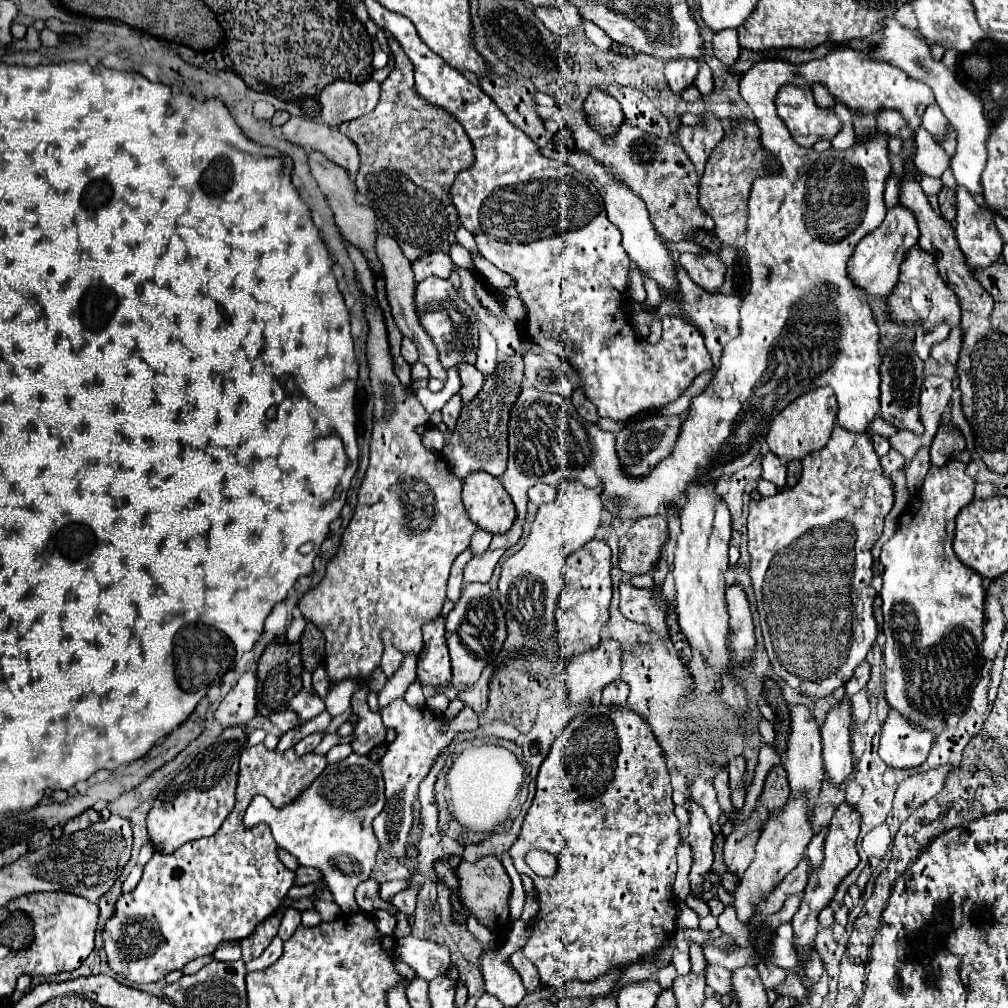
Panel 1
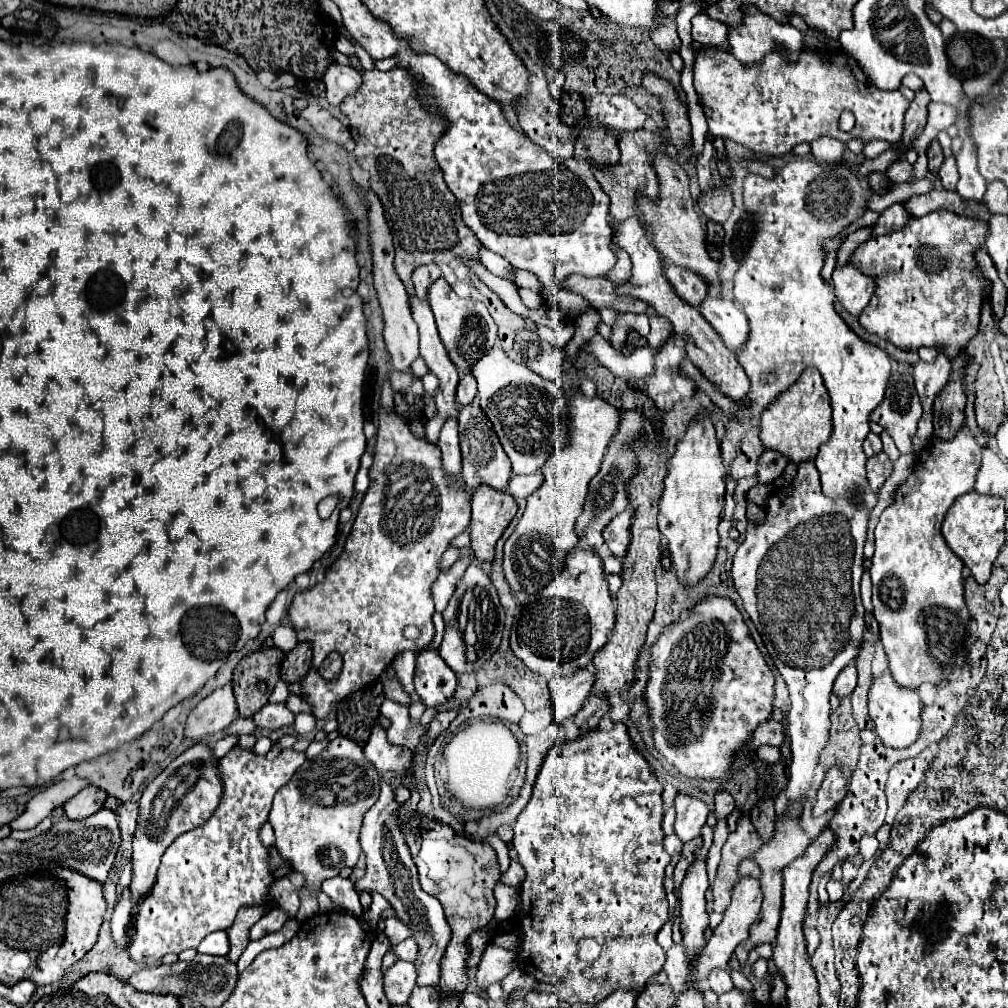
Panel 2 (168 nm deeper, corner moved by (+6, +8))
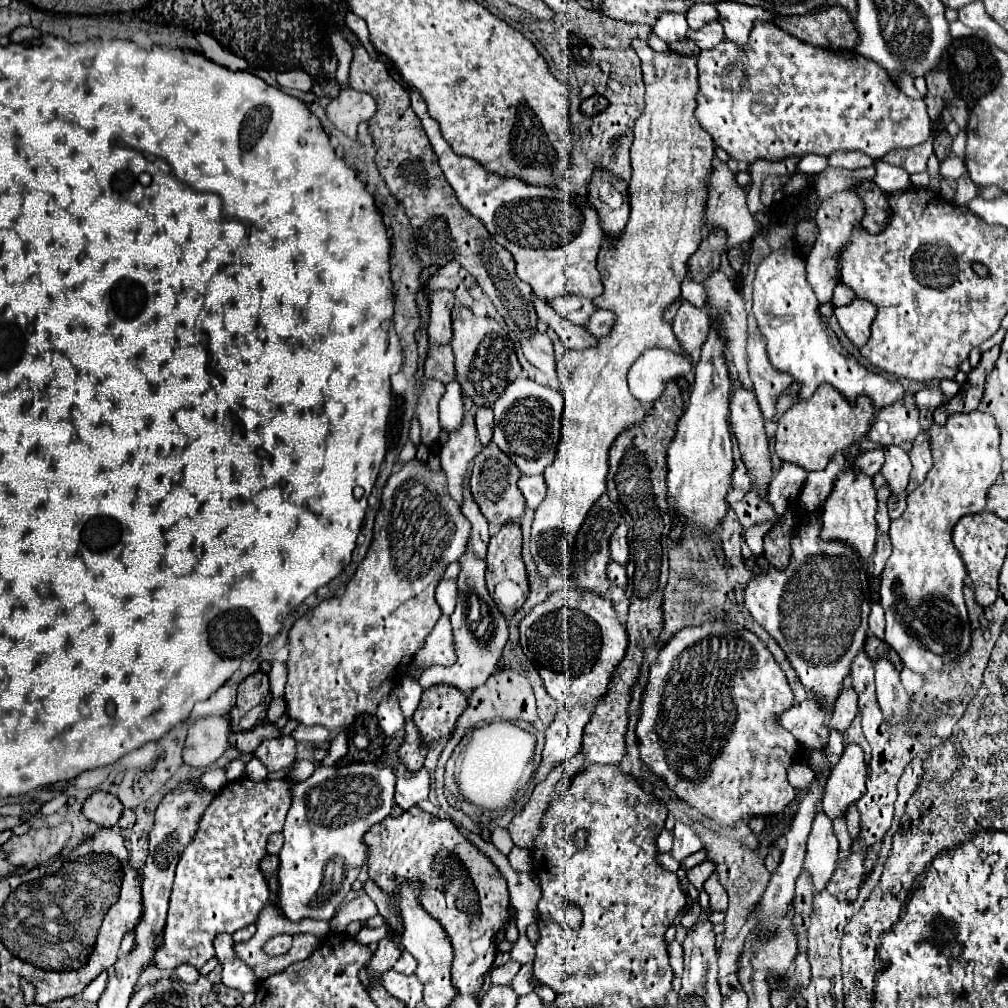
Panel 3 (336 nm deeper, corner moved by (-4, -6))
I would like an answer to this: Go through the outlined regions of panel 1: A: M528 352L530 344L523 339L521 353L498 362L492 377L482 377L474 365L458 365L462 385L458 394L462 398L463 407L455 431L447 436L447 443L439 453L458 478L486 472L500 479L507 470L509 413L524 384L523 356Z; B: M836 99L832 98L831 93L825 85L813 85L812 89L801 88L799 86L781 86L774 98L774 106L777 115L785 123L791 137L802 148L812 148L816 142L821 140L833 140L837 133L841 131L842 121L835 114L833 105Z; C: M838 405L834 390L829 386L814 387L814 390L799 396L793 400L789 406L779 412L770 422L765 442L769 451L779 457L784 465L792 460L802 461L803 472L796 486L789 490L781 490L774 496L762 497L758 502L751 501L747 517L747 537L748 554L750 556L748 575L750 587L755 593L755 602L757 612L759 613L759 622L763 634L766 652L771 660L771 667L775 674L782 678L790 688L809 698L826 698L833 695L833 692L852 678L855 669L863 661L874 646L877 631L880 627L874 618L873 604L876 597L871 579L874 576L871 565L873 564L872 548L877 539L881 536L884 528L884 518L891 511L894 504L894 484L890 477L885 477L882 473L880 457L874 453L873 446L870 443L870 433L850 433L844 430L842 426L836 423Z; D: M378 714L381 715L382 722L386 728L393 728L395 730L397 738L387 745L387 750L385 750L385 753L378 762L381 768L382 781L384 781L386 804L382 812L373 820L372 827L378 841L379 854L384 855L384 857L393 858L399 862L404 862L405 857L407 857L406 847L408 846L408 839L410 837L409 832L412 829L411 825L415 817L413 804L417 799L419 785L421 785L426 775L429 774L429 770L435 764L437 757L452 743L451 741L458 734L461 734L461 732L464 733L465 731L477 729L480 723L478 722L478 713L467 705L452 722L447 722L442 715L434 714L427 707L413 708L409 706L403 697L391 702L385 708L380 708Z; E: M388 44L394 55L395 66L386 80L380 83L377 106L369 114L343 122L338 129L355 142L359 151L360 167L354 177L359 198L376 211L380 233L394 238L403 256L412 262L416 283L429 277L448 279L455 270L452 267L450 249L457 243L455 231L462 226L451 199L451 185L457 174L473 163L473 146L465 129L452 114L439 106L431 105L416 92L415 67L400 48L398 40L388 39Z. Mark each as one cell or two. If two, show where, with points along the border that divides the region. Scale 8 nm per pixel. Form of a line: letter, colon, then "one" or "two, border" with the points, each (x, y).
A: two, border (486, 377), (479, 392), (463, 405)
B: two, border (812, 89), (814, 99), (821, 106), (832, 107)
C: two, border (836, 423), (826, 443), (820, 449), (814, 450), (802, 461)
D: one
E: two, border (449, 255), (444, 252), (433, 252), (426, 256), (421, 256), (412, 262)

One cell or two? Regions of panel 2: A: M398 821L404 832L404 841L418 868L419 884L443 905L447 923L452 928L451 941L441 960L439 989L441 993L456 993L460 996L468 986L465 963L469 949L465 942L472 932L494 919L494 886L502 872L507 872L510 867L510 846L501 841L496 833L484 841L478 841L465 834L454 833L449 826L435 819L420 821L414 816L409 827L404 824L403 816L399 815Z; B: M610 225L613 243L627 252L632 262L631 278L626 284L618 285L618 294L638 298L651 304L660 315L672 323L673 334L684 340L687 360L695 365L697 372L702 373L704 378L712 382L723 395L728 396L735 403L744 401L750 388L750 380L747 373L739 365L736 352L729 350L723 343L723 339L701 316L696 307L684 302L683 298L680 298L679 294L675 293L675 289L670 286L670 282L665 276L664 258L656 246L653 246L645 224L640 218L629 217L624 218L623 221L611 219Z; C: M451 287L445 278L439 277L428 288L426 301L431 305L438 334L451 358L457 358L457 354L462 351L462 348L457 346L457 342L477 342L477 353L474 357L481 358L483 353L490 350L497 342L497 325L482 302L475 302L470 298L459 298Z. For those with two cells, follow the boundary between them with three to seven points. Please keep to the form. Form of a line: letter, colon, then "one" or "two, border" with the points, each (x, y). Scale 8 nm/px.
A: two, border (484, 841), (494, 851), (501, 872)
B: one
C: one

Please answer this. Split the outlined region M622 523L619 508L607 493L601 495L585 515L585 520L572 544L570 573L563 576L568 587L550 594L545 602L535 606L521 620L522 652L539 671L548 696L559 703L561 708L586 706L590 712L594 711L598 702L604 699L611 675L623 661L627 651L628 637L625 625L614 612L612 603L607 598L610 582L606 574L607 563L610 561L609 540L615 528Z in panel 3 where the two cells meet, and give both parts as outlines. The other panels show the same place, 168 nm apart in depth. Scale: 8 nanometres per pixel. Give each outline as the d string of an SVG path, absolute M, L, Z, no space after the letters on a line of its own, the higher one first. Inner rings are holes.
M607 493L601 495L585 515L585 520L572 544L570 573L563 576L568 588L607 597L607 593L610 591L610 582L606 574L607 563L610 561L609 540L615 528L622 523L619 508L611 501Z
M566 587L550 594L545 602L535 606L521 620L520 644L522 652L539 671L545 690L552 700L559 703L561 708L586 706L592 712L598 702L604 699L611 675L625 657L628 637L625 625L614 612L610 599Z

